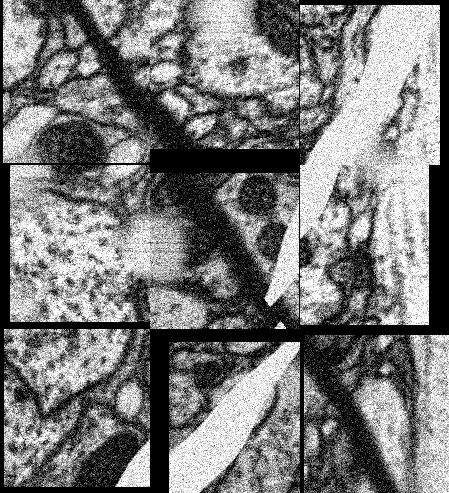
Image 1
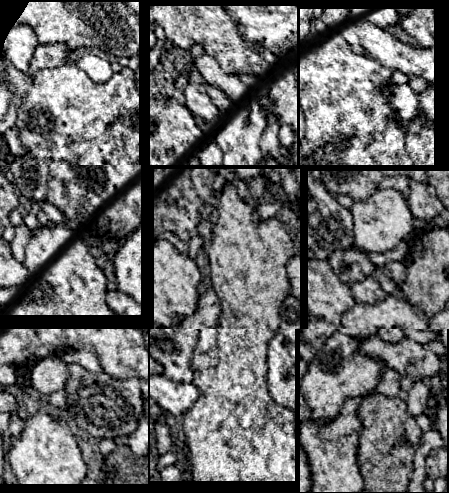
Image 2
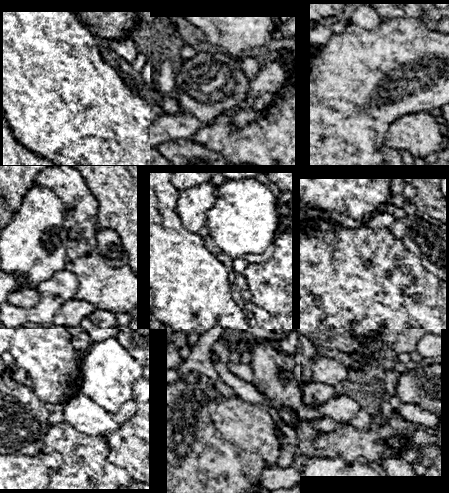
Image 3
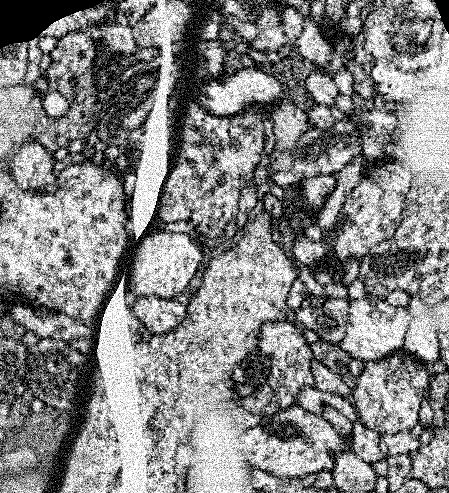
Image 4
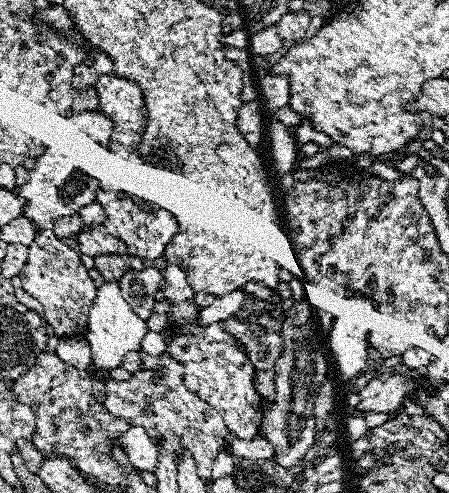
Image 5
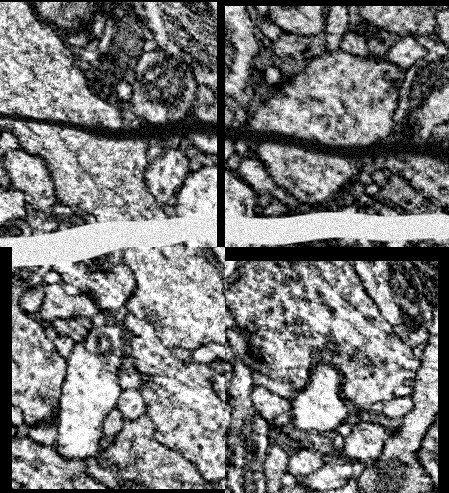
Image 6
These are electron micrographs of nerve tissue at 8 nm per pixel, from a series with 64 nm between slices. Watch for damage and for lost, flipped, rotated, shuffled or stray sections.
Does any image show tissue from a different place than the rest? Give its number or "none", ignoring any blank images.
1

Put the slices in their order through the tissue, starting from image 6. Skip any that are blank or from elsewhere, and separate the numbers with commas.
6, 5, 4, 3, 2

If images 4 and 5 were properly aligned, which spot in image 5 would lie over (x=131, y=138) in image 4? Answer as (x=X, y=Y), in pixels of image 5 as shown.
(x=417, y=180)

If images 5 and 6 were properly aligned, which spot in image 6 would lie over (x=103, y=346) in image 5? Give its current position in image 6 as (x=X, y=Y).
(x=76, y=415)

